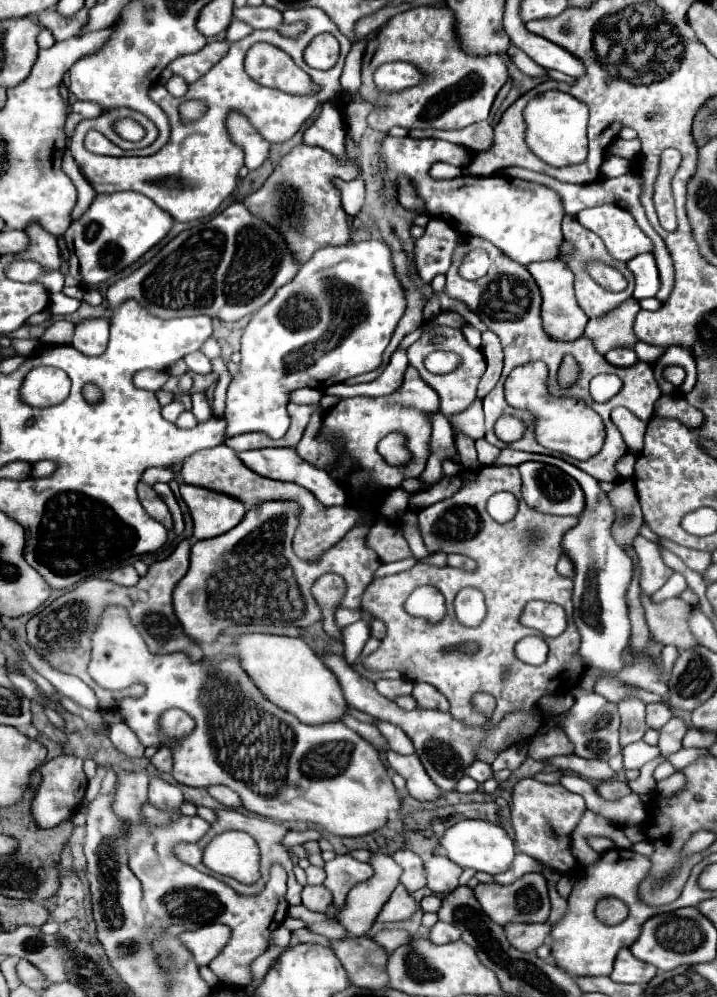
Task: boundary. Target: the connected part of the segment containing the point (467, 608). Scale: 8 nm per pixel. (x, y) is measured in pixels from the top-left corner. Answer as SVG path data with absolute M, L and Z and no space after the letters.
M465 588L455 598L455 612L461 624L477 626L485 618L483 594L477 588Z

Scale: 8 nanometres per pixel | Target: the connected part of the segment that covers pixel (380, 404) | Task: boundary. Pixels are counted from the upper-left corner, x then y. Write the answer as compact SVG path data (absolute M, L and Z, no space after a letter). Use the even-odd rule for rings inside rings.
M413 366L407 368L403 386L391 396L343 398L337 406L329 408L323 418L323 434L327 438L335 436L343 442L343 450L337 462L333 462L333 470L329 470L329 476L337 478L349 488L351 500L357 508L367 510L369 516L375 516L375 506L377 502L381 502L383 494L401 486L403 480L417 478L423 472L425 462L431 454L431 422L427 416L435 412L439 412L439 396L421 380L419 372ZM389 432L401 432L405 436L407 450L411 454L407 464L391 466L377 452L379 440L385 438Z

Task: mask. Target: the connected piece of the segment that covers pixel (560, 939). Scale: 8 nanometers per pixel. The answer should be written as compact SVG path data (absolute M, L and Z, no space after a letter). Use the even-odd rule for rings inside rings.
M611 848L601 854L601 858L589 866L583 866L583 874L575 880L573 892L569 896L569 906L563 918L551 928L551 956L557 966L565 968L571 976L609 976L617 952L623 946L631 946L641 934L643 924L661 914L661 908L647 908L637 898L637 884L647 876L647 856L633 850ZM625 866L625 874L619 876L619 868ZM601 898L617 898L627 904L629 916L617 924L607 926L595 916L595 906Z

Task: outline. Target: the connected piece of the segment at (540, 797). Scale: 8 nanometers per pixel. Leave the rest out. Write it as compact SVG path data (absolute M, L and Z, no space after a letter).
M523 778L513 788L511 820L515 828L515 846L519 852L549 864L563 876L577 878L581 868L571 854L571 832L577 826L577 818L586 811L585 802L579 794L565 790L561 784L543 784L535 778Z

